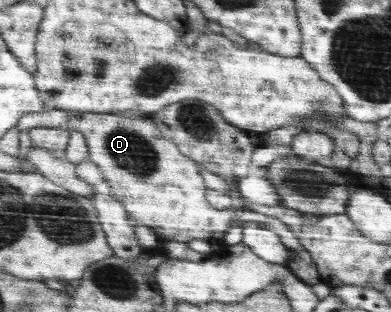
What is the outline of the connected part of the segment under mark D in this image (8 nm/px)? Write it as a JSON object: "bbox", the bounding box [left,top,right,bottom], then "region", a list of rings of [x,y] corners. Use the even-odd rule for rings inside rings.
{"bbox":[66,112,320,283],"region":[[[83,112],[80,116],[72,114],[66,125],[71,133],[79,131],[84,135],[89,160],[101,169],[103,179],[110,183],[111,195],[121,201],[132,225],[140,224],[156,231],[160,242],[204,239],[222,244],[234,223],[240,227],[246,223],[258,223],[274,231],[280,242],[292,252],[292,261],[285,266],[294,276],[306,283],[320,281],[308,251],[300,246],[298,238],[282,221],[243,207],[213,209],[204,197],[206,185],[193,158],[183,154],[178,145],[162,135],[155,123],[148,119],[132,119],[118,113]]]}

